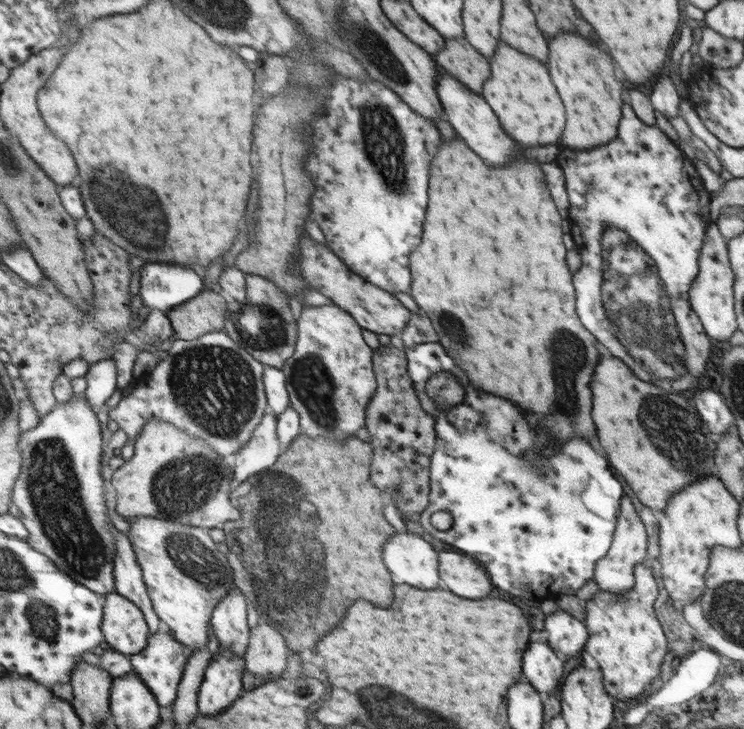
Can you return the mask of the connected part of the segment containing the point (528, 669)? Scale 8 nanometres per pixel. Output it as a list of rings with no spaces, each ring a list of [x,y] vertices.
[[[547,641],[531,642],[529,650],[525,650],[525,678],[541,696],[559,686],[562,664],[563,659]]]

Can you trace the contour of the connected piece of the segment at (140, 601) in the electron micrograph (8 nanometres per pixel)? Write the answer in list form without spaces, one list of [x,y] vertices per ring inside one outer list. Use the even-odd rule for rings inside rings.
[[[112,528],[117,543],[115,562],[113,562],[113,574],[115,574],[115,592],[125,595],[141,608],[152,634],[161,630],[164,625],[159,615],[156,613],[152,598],[149,596],[148,588],[144,579],[142,568],[137,560],[130,538]]]

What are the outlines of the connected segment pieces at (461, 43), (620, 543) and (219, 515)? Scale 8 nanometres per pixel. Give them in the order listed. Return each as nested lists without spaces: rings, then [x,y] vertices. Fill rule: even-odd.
[[[464,35],[444,39],[443,43],[443,49],[433,54],[434,63],[442,66],[456,81],[463,84],[467,89],[481,96],[484,82],[488,80],[489,73],[491,72],[488,67],[490,60],[477,51]]]
[[[627,496],[620,498],[620,512],[616,517],[615,532],[607,552],[596,562],[593,580],[599,591],[624,593],[634,585],[632,570],[635,564],[645,562],[645,529]]]
[[[161,419],[144,422],[136,452],[119,467],[110,489],[119,515],[129,521],[135,517],[155,517],[210,529],[242,517],[241,510],[229,500],[233,489],[232,468],[201,438]]]

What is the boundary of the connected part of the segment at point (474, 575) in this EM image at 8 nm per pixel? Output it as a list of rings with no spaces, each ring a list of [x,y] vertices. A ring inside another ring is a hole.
[[[439,551],[437,556],[439,578],[449,592],[469,600],[483,598],[489,594],[489,578],[485,570],[473,562],[474,559],[456,551]]]

